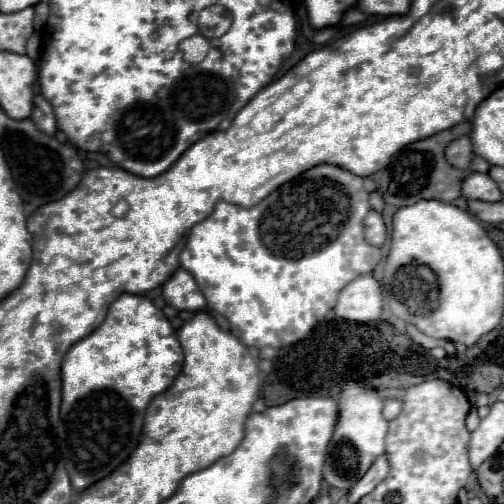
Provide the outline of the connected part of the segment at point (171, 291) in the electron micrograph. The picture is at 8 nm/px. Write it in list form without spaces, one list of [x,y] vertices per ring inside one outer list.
[[[177,269],[173,277],[163,285],[165,301],[179,311],[199,311],[207,307],[207,301],[201,289],[195,285],[195,279],[185,269]]]

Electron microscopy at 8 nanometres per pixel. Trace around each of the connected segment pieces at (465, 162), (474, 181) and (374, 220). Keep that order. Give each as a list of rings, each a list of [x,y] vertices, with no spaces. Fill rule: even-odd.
[[[457,137],[455,141],[451,141],[445,147],[445,159],[447,159],[447,163],[451,163],[453,167],[457,167],[461,171],[469,169],[471,157],[473,157],[473,149],[471,149],[469,137]]]
[[[471,173],[469,177],[465,177],[461,191],[463,191],[463,197],[467,199],[479,199],[479,201],[491,201],[491,203],[503,199],[503,193],[495,185],[495,181],[487,177],[487,173]]]
[[[369,211],[367,217],[365,217],[365,239],[371,243],[371,245],[383,245],[385,243],[385,237],[387,237],[387,231],[385,231],[385,223],[381,219],[381,213],[377,211]]]

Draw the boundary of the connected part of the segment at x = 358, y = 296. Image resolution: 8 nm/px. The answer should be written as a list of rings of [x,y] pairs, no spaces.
[[[363,275],[351,281],[339,293],[335,315],[345,321],[369,323],[379,319],[381,305],[383,305],[383,295],[379,283],[373,279],[373,275]]]

